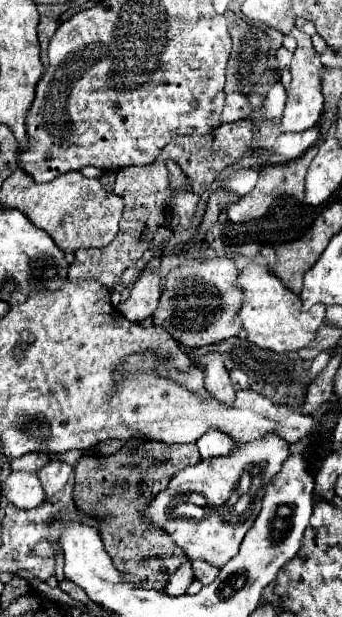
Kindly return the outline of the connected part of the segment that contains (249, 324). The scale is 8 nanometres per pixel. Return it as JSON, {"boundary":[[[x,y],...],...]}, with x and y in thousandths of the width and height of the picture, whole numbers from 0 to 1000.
{"boundary":[[[716,429],[711,442],[693,449],[693,462],[711,468],[711,494],[699,501],[711,533],[722,536],[722,549],[763,566],[822,572],[898,562],[950,517],[950,494],[915,494],[909,504],[880,504],[874,478],[845,472],[822,452],[787,442],[769,429]]]}

